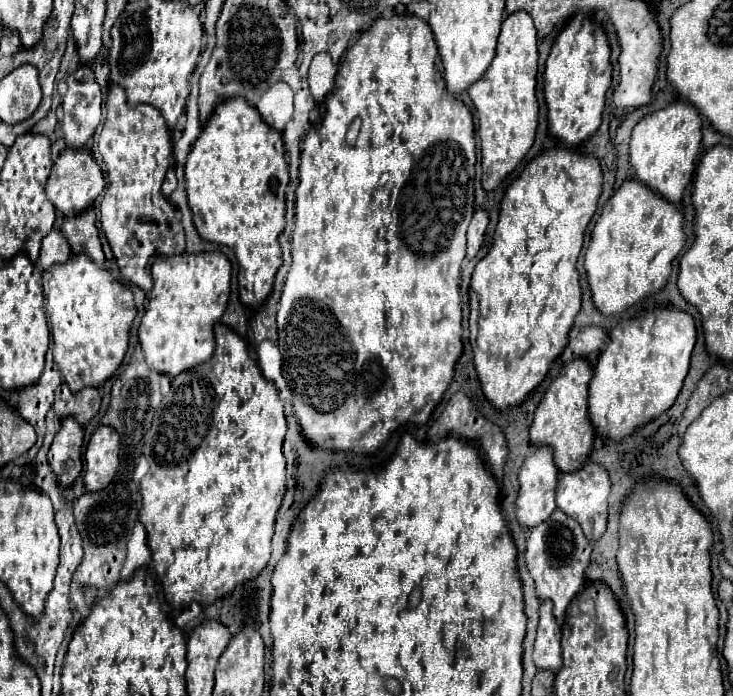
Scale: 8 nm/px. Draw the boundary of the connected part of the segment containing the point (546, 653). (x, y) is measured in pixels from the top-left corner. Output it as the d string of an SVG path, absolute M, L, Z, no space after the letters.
M549 601L541 603L539 607L539 627L537 627L537 639L535 639L535 651L533 651L533 663L537 669L553 671L557 673L561 669L561 629L551 613Z

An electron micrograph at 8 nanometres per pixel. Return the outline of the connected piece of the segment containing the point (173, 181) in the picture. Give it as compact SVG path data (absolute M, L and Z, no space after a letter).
M169 167L169 169L167 169L167 175L165 175L165 181L163 181L161 191L163 191L163 195L165 195L165 197L169 197L169 195L175 191L175 187L177 187L177 177L175 177L173 167Z

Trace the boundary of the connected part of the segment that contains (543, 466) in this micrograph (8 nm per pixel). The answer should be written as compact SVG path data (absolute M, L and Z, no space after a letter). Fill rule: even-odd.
M537 447L525 461L519 471L519 495L517 495L517 523L525 529L531 529L551 517L555 511L555 487L557 487L559 471L553 463L551 447Z

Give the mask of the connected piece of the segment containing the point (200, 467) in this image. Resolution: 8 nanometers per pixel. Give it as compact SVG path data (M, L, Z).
M217 325L213 357L171 381L171 391L163 397L143 449L149 471L139 485L143 497L139 521L145 525L153 567L173 609L187 609L193 601L211 605L231 593L235 585L255 579L267 565L275 515L285 495L281 451L285 431L287 421L277 387L263 379L247 343L227 325Z

